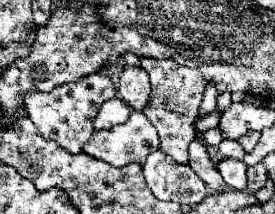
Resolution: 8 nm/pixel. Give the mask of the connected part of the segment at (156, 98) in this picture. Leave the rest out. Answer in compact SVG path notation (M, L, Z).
M142 58L140 62L142 62L142 68L150 74L150 82L152 82L150 100L144 108L144 114L158 130L160 152L172 156L174 162L178 162L178 164L188 164L188 144L198 134L196 118L198 118L198 108L200 108L202 94L206 88L206 80L200 70L180 66L174 60Z

